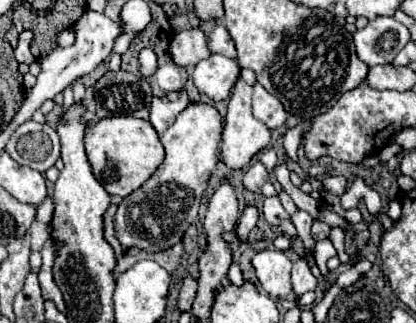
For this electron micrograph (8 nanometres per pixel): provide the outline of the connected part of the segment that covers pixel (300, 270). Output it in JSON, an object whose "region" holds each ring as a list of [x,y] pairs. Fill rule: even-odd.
{"region":[[[307,253],[293,263],[293,291],[297,297],[301,297],[307,291],[313,291],[317,287],[317,279],[311,275],[309,271],[309,263],[307,263]]]}

